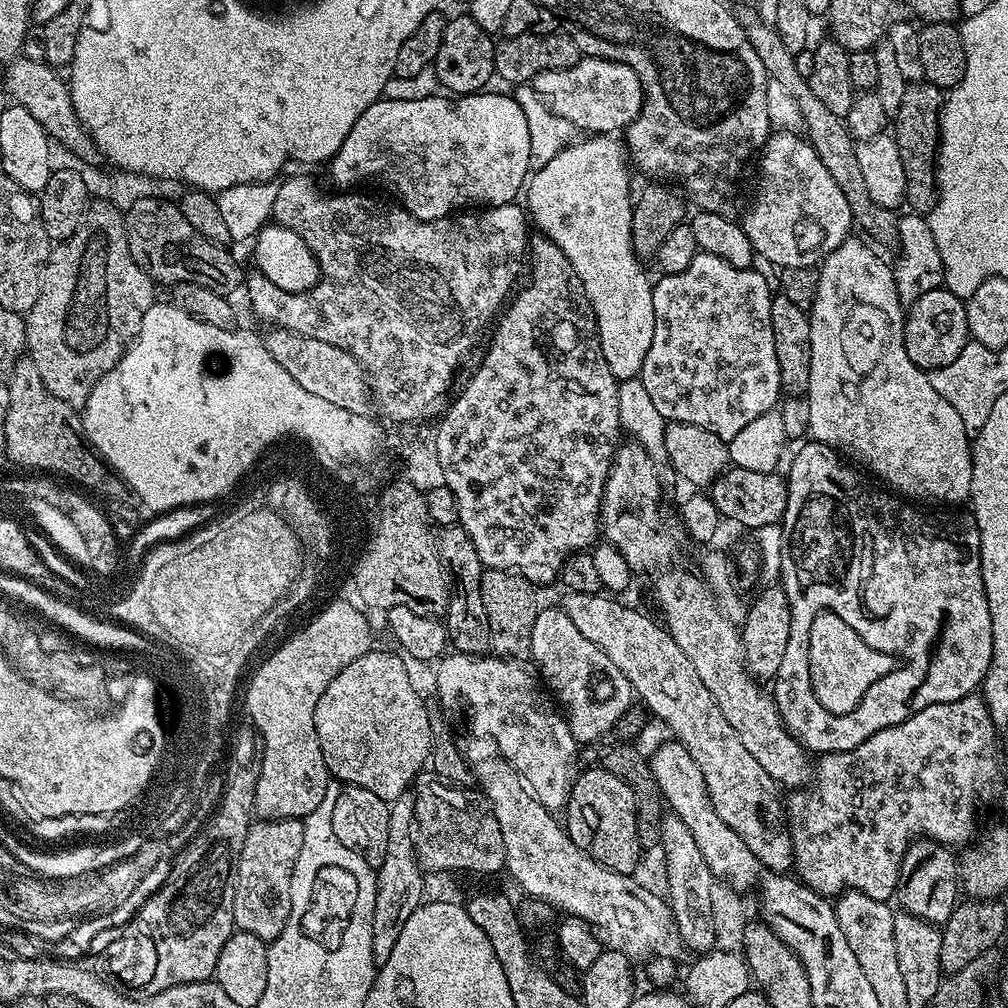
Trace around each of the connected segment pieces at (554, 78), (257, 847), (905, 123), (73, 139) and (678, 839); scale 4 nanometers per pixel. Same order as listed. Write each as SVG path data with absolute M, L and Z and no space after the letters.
M590 56L582 58L574 66L563 68L562 70L546 70L530 81L531 87L546 102L546 106L554 114L558 114L558 118L566 118L566 122L570 122L577 128L588 134L620 134L627 128L630 122L634 122L634 118L638 118L638 114L644 105L644 91L642 90L642 82L638 82L638 74L634 74L634 70L630 70L630 66L619 64L613 60L603 60L601 56Z
M303 819L259 820L250 826L234 877L234 925L265 942L282 934L286 918L290 918L290 878L298 850L302 850Z
M913 83L902 94L902 102L894 113L896 132L894 139L898 154L902 154L902 170L906 170L906 194L904 199L913 213L927 214L934 210L938 195L938 149L940 146L940 113L942 92L934 85Z
M17 58L3 69L4 81L2 84L7 89L9 97L38 120L49 141L56 141L62 146L66 146L85 165L95 165L98 160L96 144L88 137L87 130L82 126L82 122L74 110L72 89L66 83L65 77L63 80L57 69L39 59L36 59L37 61L24 59Z
M675 814L661 819L659 847L664 847L664 876L668 879L666 899L672 910L672 918L676 921L676 932L684 939L685 944L693 948L693 953L711 952L717 947L714 922L711 921L710 890L714 877L710 866L706 866L706 858L702 858L702 850L698 850L698 842L694 842L694 834Z

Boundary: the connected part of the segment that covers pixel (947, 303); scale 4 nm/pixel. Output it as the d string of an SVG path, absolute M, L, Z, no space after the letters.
M943 286L922 295L907 309L904 341L910 362L922 369L941 368L954 362L954 358L958 358L958 354L962 354L964 347L970 343L965 301Z

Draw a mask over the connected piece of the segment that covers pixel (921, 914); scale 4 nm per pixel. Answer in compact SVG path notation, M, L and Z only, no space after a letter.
M917 838L909 843L894 893L895 903L900 903L907 915L937 926L944 925L950 918L962 896L962 872L958 867L958 856L952 852L955 851L949 845L940 844L937 840Z

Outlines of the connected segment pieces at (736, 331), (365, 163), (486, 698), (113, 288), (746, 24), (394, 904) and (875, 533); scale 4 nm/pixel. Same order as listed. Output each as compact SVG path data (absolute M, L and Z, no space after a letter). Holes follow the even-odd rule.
M697 251L694 262L686 266L678 274L664 274L652 286L654 298L654 338L650 342L650 350L646 350L646 362L642 362L639 379L642 386L646 386L646 394L654 401L658 414L664 416L665 421L673 424L689 424L702 426L702 430L710 430L710 434L718 434L725 442L733 440L744 427L750 426L754 418L773 411L781 403L782 389L778 374L778 354L774 354L774 326L770 322L770 306L772 305L773 289L768 289L768 280L762 273L756 272L755 267L735 268L730 262L722 262L722 258L714 258L714 254Z
M492 91L470 92L455 98L437 94L430 98L418 98L418 102L375 100L366 114L350 126L346 142L342 142L327 165L333 182L337 184L335 187L348 190L359 180L385 184L400 199L397 200L399 207L419 220L442 220L451 217L457 210L468 210L473 206L497 208L513 203L519 192L521 195L532 168L530 126L526 126L526 114L515 95L503 96Z
M453 651L435 665L437 666L436 684L440 687L442 699L456 700L459 696L464 699L469 718L476 720L477 730L492 736L497 750L500 751L497 753L521 776L532 795L542 802L542 806L550 810L563 809L574 787L572 763L576 760L578 742L570 734L567 720L550 699L549 693L541 687L537 677L531 671L528 673L520 664L523 663L516 658L505 658L495 654L471 656L465 652Z
M96 200L78 230L74 230L70 238L59 241L48 253L38 302L34 302L26 314L27 355L34 366L38 366L38 374L42 374L49 394L73 406L83 406L96 383L124 357L124 351L136 339L146 310L150 310L157 299L154 281L130 254L124 218L125 213L121 209L119 212L112 202Z
M755 7L742 9L741 12L738 12L738 19L740 25L744 27L744 33L750 46L754 46L754 54L758 54L758 58L762 58L762 66L768 72L768 79L779 82L785 90L790 90L794 102L798 102L798 110L802 110L803 131L806 133L806 140L817 152L818 158L834 178L835 184L842 190L843 197L850 206L850 214L855 227L857 229L860 227L865 232L863 235L869 241L875 242L877 245L885 244L886 247L895 249L899 238L897 213L886 206L878 206L878 202L874 202L874 198L870 198L870 190L866 190L866 182L862 182L862 170L858 167L857 141L848 132L845 117L833 114L819 98L814 98L814 90L808 84L805 73L802 70L800 72L796 66L797 57L790 50L786 50L775 27L764 25L760 21Z
M405 794L391 801L388 810L388 833L386 834L386 850L382 858L382 866L375 869L376 893L374 894L374 922L372 923L372 953L376 965L382 965L386 958L390 958L390 950L394 950L394 945L398 943L398 934L402 934L402 926L406 926L406 918L414 914L414 910L420 907L424 896L425 873L422 871L420 863L416 860L416 851L412 841L412 826L414 824L414 802L415 795Z
M804 442L799 445L801 447L792 456L792 465L789 466L788 472L786 471L786 481L788 486L788 505L786 506L785 514L782 521L782 558L780 559L780 574L778 577L778 583L781 588L786 590L786 598L790 602L790 624L794 624L794 636L804 636L804 626L802 622L806 622L806 616L812 616L812 626L810 626L810 632L808 632L808 654L806 654L806 676L808 676L808 686L810 690L814 692L814 696L818 696L818 700L822 700L822 710L832 716L832 718L842 718L842 722L822 722L822 724L816 724L816 722L810 722L806 724L804 728L804 712L798 708L798 694L794 696L794 702L792 702L792 692L790 692L790 686L788 686L788 678L790 678L790 670L788 670L788 656L790 652L782 654L782 666L778 666L778 674L776 675L774 683L771 685L770 691L776 701L778 710L780 711L780 717L785 726L788 727L788 733L790 733L799 744L804 745L805 749L812 754L823 754L825 752L841 752L842 750L852 750L854 746L860 746L866 738L870 738L870 734L878 734L878 730L886 730L890 726L894 726L898 722L902 722L906 718L910 718L918 710L926 710L926 706L934 706L935 704L941 704L942 702L954 702L958 698L963 696L971 696L977 691L984 683L984 676L988 673L988 667L992 661L992 623L990 622L990 606L986 602L986 590L984 589L984 583L982 582L982 566L980 565L980 531L976 528L976 522L972 519L971 515L964 514L964 516L927 516L924 512L919 512L919 507L913 506L911 503L905 502L899 495L893 494L891 491L885 490L883 487L875 488L871 484L873 481L869 479L863 471L857 470L851 463L845 462L839 452L835 452L830 446L825 444L817 444L815 442ZM880 684L882 692L878 692L874 686Z

